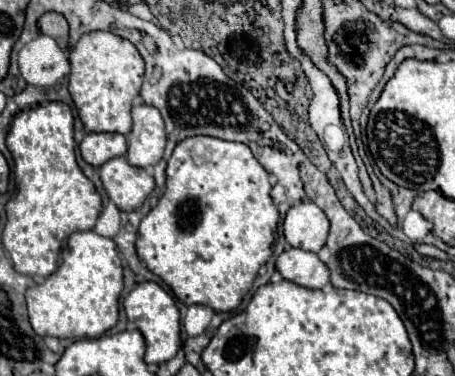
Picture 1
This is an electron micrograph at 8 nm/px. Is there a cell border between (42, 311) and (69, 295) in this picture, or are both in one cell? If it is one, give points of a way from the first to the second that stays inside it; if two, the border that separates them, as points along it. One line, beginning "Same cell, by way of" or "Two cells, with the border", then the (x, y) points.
Same cell, by way of (46, 290)

